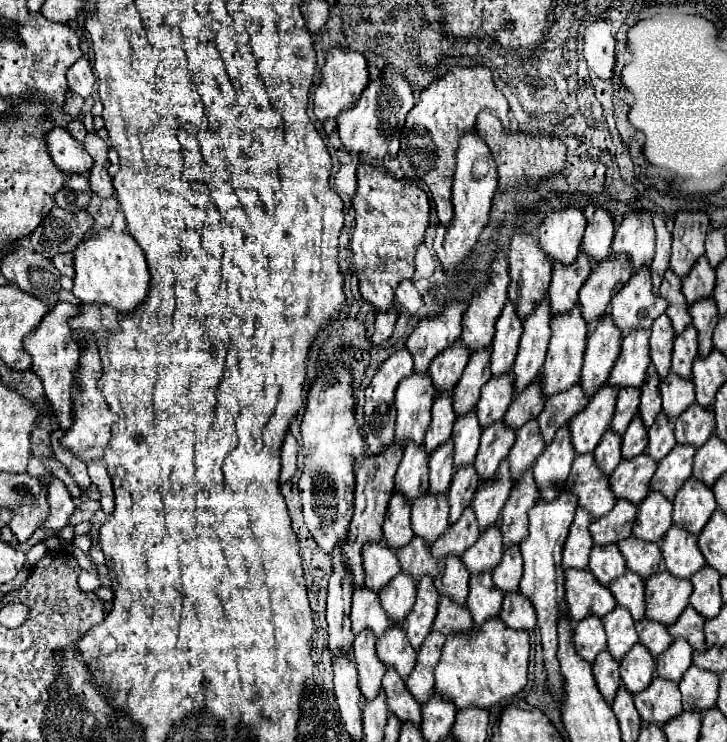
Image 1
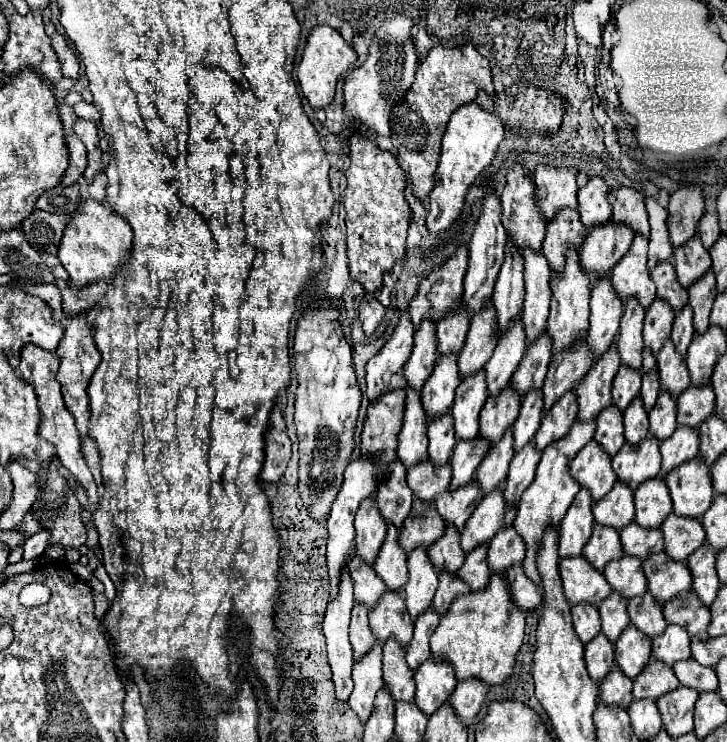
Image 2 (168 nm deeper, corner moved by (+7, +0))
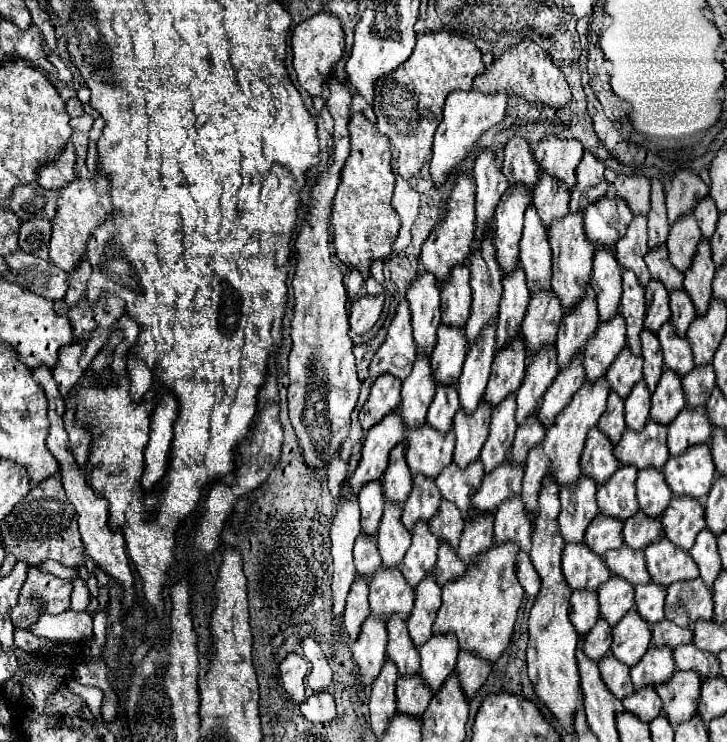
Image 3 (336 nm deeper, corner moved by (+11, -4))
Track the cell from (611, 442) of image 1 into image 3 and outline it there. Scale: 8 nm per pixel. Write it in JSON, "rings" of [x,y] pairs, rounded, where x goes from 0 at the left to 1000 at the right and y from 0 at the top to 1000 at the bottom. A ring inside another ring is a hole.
{"rings":[[[840,527],[835,538],[835,554],[824,565],[824,578],[840,592],[843,600],[849,600],[849,592],[854,592],[854,584],[860,581],[860,559],[857,559],[857,538]]]}

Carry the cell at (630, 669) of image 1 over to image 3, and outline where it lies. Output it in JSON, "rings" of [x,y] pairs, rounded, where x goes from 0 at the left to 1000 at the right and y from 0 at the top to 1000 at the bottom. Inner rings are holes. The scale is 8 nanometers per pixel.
{"rings":[[[868,818],[860,832],[843,845],[843,883],[871,899],[887,883],[895,867],[895,845],[887,834]]]}

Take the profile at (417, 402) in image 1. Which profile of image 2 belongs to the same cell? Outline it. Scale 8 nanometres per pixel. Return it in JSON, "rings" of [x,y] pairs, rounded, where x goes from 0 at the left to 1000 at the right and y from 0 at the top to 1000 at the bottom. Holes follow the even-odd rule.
{"rings":[[[582,433],[571,446],[571,468],[563,487],[554,495],[554,508],[563,524],[579,527],[585,513],[593,508],[601,489],[601,462],[598,462],[598,435]]]}

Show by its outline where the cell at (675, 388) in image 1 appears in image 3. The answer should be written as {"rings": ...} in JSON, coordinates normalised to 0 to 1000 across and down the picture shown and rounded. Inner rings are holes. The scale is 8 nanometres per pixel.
{"rings":[[[917,433],[915,441],[906,443],[904,454],[906,454],[909,468],[912,468],[912,484],[915,484],[917,497],[926,497],[934,505],[942,505],[956,495],[953,473],[948,468],[948,457],[931,451],[926,433]]]}

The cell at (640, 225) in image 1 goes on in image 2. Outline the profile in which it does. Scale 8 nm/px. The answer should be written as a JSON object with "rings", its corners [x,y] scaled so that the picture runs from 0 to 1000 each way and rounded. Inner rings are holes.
{"rings":[[[854,252],[846,260],[840,301],[857,301],[857,303],[871,309],[871,317],[893,319],[893,298],[890,298],[890,284],[887,284],[887,268],[884,265],[887,263],[873,257],[873,255]]]}

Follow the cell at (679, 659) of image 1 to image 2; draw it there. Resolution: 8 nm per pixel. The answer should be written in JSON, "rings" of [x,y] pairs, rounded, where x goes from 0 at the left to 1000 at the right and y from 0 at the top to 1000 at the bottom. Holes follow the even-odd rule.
{"rings":[[[920,842],[912,856],[906,856],[904,861],[895,861],[898,885],[904,885],[917,899],[926,899],[931,891],[942,891],[950,885],[948,864],[950,861],[939,845]]]}

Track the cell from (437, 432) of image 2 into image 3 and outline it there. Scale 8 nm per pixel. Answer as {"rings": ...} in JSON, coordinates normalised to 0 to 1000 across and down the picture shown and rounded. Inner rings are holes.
{"rings":[[[604,519],[601,530],[596,535],[596,543],[590,549],[587,557],[587,567],[596,578],[601,581],[618,581],[623,573],[623,559],[631,551],[631,532],[629,532],[629,522],[618,522],[618,519]]]}

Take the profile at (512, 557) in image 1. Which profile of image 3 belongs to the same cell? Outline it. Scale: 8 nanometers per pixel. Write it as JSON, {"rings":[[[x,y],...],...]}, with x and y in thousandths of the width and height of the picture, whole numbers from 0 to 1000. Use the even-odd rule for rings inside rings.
{"rings":[[[717,667],[689,678],[681,691],[681,729],[711,729],[717,743],[730,740],[730,694],[722,686]]]}

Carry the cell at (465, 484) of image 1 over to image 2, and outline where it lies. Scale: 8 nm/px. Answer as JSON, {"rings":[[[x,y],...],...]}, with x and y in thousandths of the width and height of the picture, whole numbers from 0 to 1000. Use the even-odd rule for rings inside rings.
{"rings":[[[651,592],[651,597],[634,597],[629,594],[623,613],[620,613],[620,654],[618,662],[629,662],[631,656],[642,654],[651,648],[651,640],[659,629],[659,624],[664,621],[664,616],[670,613],[670,602],[667,597],[662,597],[662,592]]]}

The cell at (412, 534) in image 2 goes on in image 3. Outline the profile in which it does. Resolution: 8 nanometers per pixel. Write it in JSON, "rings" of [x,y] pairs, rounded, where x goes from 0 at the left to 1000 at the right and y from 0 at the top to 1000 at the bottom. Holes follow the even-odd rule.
{"rings":[[[571,640],[568,643],[568,659],[554,678],[554,708],[565,716],[571,702],[590,702],[598,691],[601,683],[607,681],[607,664],[598,654],[598,646],[590,646],[585,640]]]}

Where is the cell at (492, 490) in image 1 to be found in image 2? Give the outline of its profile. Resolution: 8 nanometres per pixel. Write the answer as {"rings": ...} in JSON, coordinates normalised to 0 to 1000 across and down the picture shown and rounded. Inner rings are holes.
{"rings":[[[700,578],[695,584],[695,592],[689,592],[689,597],[684,597],[684,602],[678,602],[678,608],[673,608],[667,613],[667,619],[662,621],[662,627],[656,629],[653,648],[659,651],[659,656],[667,667],[678,664],[681,659],[686,659],[695,651],[706,613],[708,613],[706,611],[706,586]]]}

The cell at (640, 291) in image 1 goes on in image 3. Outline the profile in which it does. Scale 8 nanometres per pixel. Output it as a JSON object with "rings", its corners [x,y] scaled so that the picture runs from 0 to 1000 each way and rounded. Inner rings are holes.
{"rings":[[[873,290],[862,306],[862,314],[849,325],[846,344],[857,363],[873,365],[882,384],[890,384],[895,376],[895,371],[887,360],[887,352],[884,352],[890,338],[893,338],[893,333],[890,333],[890,292]]]}

